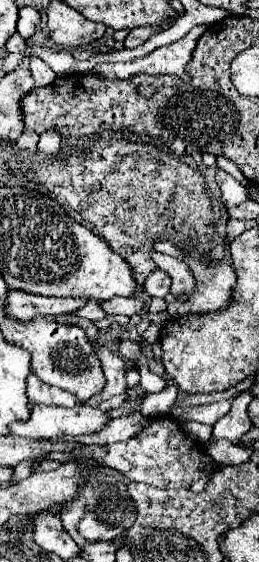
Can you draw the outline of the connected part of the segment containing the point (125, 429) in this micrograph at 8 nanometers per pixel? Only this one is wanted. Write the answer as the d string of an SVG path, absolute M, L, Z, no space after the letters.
M136 412L136 414L124 416L124 418L110 420L100 432L78 436L77 442L82 445L114 444L114 442L132 438L132 436L134 436L140 428L144 428L144 426L146 426L146 418L144 418L140 412Z

